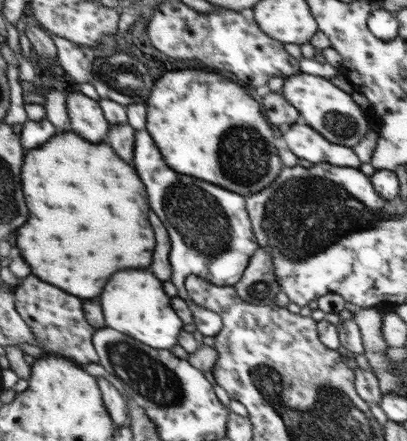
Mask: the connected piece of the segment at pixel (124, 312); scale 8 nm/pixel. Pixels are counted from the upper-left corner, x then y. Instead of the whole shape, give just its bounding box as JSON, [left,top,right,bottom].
[98,269,182,350]

